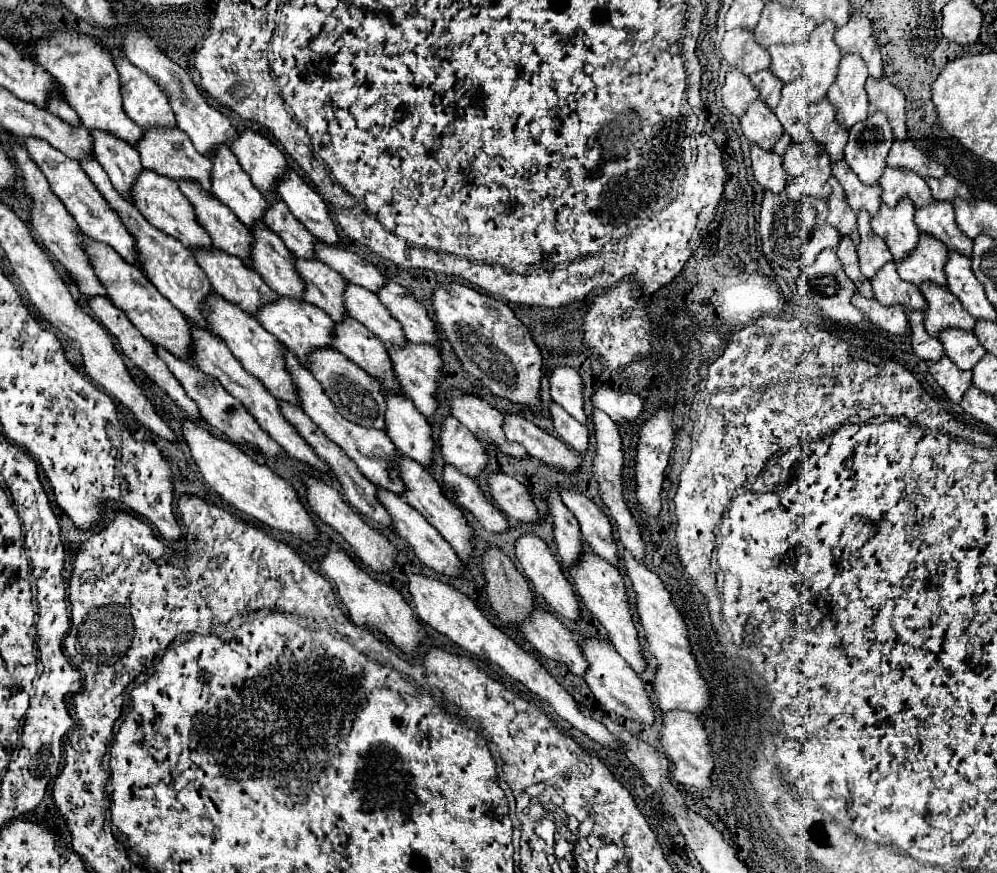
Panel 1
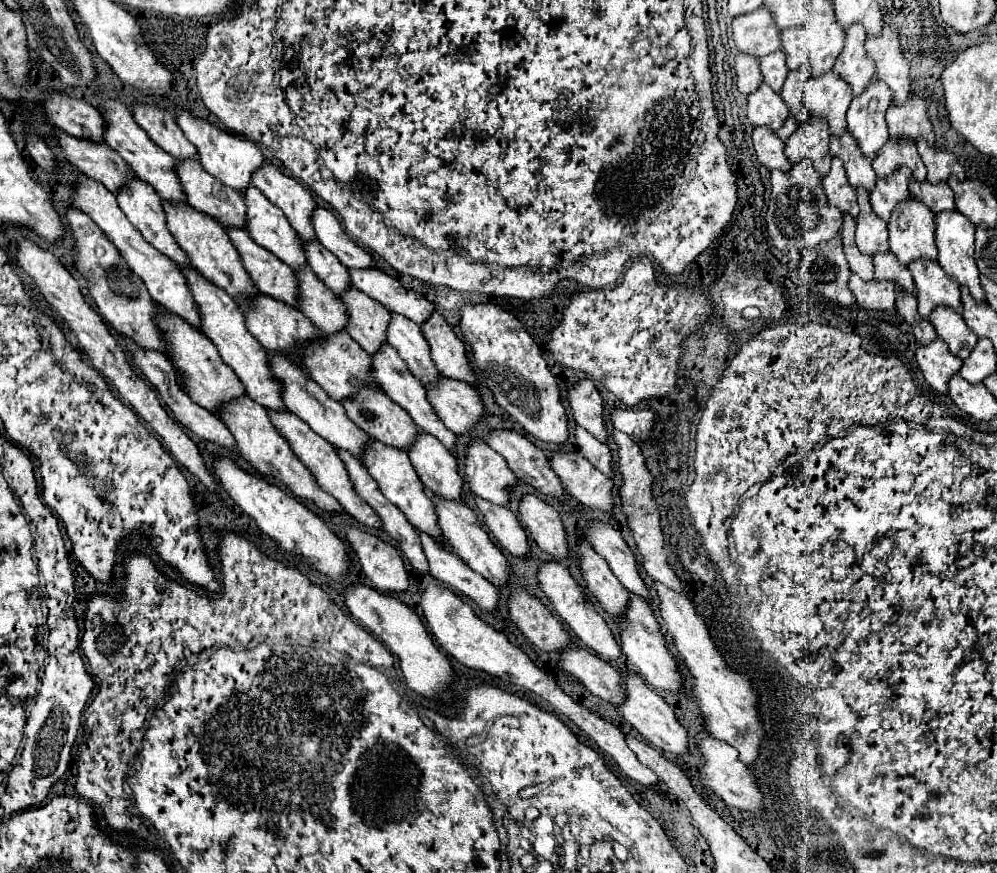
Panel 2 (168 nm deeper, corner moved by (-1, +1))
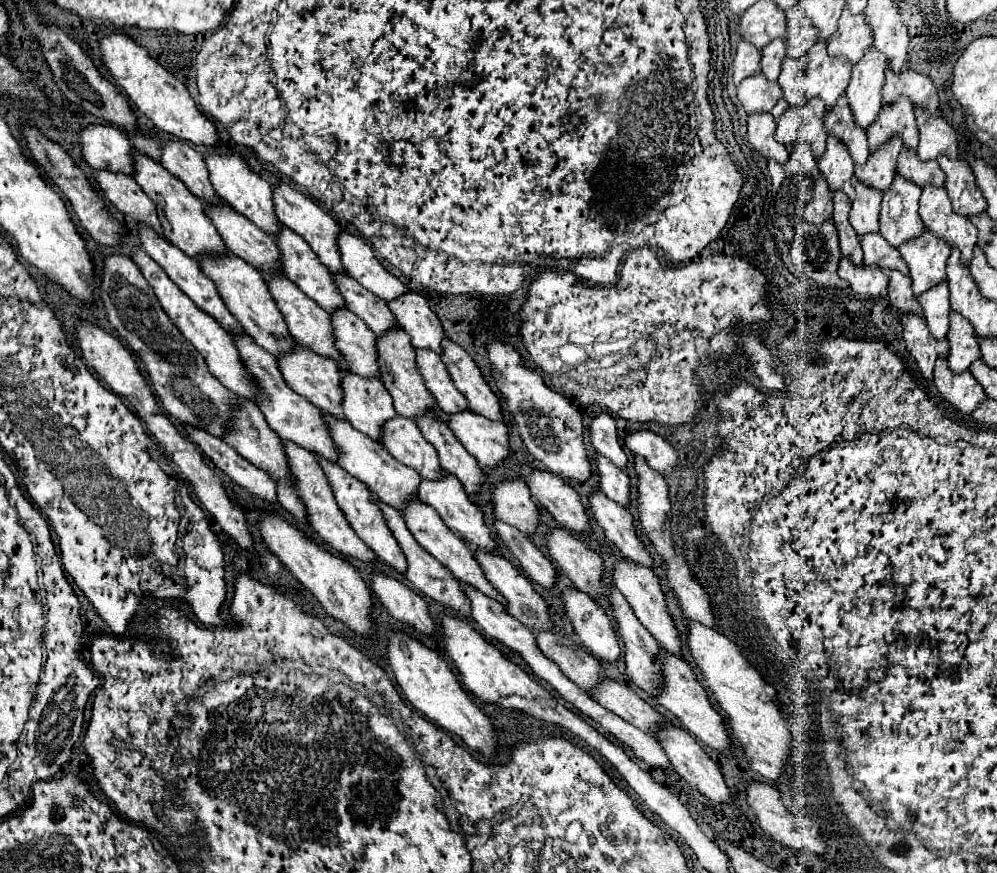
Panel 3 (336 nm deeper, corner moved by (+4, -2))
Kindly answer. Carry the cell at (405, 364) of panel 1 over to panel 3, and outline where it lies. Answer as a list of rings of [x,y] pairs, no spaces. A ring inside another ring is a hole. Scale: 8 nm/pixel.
[[[463,410],[449,414],[449,428],[481,466],[495,468],[509,454],[507,426],[499,420]]]

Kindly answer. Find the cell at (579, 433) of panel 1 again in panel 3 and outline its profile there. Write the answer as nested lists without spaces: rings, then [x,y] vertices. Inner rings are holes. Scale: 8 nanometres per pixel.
[[[595,454],[595,466],[599,470],[601,478],[601,490],[621,506],[627,506],[629,502],[629,476],[617,468],[611,460],[607,460],[603,454]]]

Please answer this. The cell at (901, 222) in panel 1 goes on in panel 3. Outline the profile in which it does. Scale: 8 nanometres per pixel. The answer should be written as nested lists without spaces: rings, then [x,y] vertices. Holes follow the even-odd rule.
[[[893,138],[889,146],[883,146],[883,150],[879,150],[879,154],[869,156],[867,166],[855,166],[857,180],[869,188],[885,192],[895,178],[895,166],[901,148],[903,142],[899,142],[899,138]]]

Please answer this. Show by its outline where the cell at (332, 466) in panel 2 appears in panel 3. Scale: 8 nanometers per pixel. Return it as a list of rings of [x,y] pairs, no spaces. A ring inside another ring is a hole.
[[[315,454],[315,458],[317,458],[319,466],[325,470],[325,476],[327,476],[329,486],[331,486],[331,490],[333,490],[333,496],[335,496],[339,508],[343,510],[343,514],[345,514],[349,526],[355,530],[355,534],[357,534],[381,560],[385,560],[385,562],[387,562],[389,566],[393,566],[397,572],[405,572],[405,564],[407,564],[407,562],[405,562],[405,558],[403,558],[403,552],[399,550],[399,544],[395,542],[391,530],[387,528],[381,510],[371,502],[369,490],[363,486],[363,482],[359,482],[357,478],[353,478],[351,474],[347,474],[337,462],[331,462],[331,460],[327,460],[327,458],[319,456],[319,454]]]

